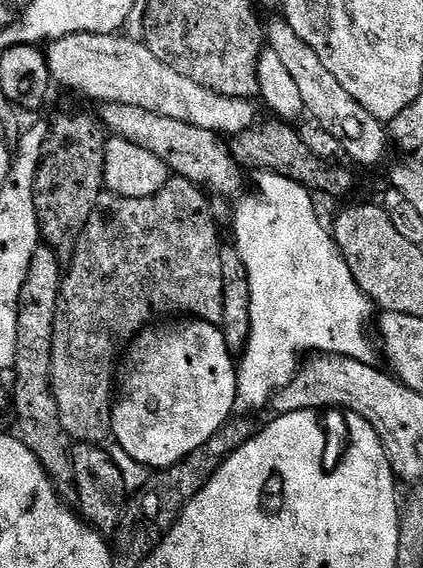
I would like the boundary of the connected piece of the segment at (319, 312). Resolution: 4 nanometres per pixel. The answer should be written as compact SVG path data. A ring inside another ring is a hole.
M261 173L256 176L258 195L249 195L245 193L236 200L237 212L233 215L233 235L237 238L237 255L241 258L241 263L245 266L245 275L249 278L249 307L247 313L251 317L251 333L249 334L248 354L253 354L253 360L250 363L241 363L237 368L237 405L236 410L241 413L253 413L256 407L270 406L271 400L282 387L286 387L299 370L299 362L297 363L297 354L300 351L313 351L309 353L320 353L322 355L342 355L349 357L355 361L363 363L374 362L373 347L369 344L369 335L365 332L365 322L369 319L369 309L371 310L371 302L365 295L363 289L355 281L352 276L351 269L348 268L347 261L338 251L337 243L331 234L330 228L324 227L317 220L317 207L313 204L314 196L306 187L299 185L295 181L291 181L287 177L279 177L268 173Z

